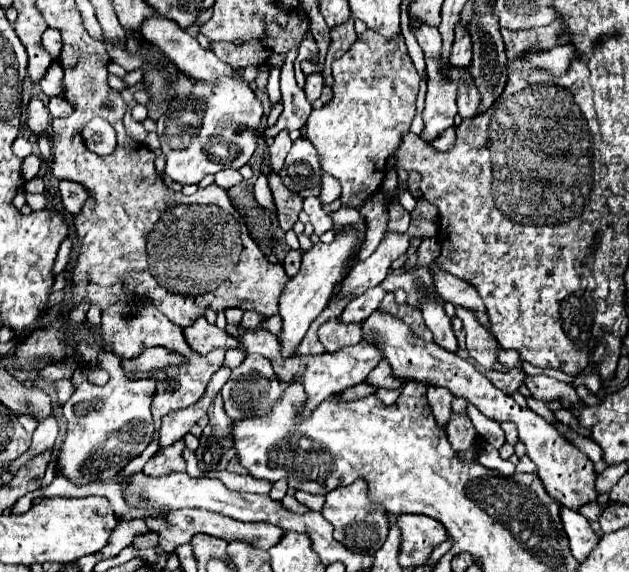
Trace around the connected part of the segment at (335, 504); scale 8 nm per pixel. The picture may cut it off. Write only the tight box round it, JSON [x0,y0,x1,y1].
[322,479,388,555]

